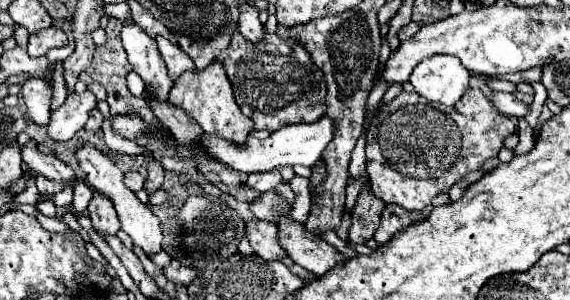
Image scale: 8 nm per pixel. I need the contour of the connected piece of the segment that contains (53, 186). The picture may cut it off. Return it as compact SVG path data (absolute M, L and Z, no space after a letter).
M37 176L37 190L41 192L41 194L57 194L57 192L61 192L65 186L61 186L59 182L49 182L47 178L41 178L41 176Z

